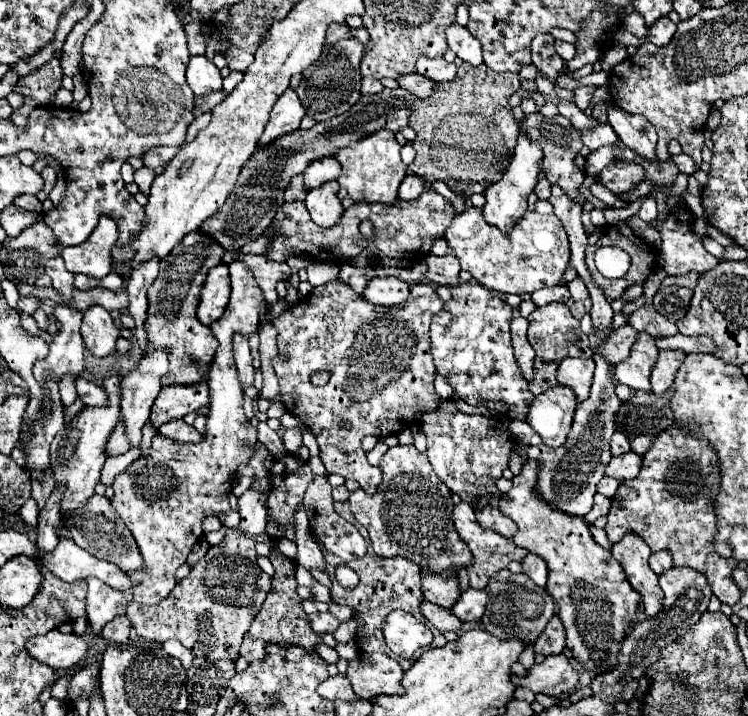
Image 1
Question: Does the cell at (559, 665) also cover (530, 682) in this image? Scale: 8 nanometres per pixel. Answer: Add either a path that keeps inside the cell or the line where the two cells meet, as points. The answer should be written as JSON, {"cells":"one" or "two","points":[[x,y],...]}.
{"cells":"one","points":[[546,680]]}

